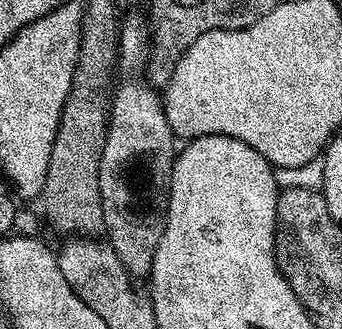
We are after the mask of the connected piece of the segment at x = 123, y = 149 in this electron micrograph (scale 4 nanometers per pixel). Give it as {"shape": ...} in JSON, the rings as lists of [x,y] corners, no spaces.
{"shape":[[[147,82],[124,83],[110,99],[108,136],[100,154],[98,189],[102,197],[103,234],[133,277],[147,276],[164,232],[168,180],[178,154],[178,139],[166,121],[162,95]]]}

